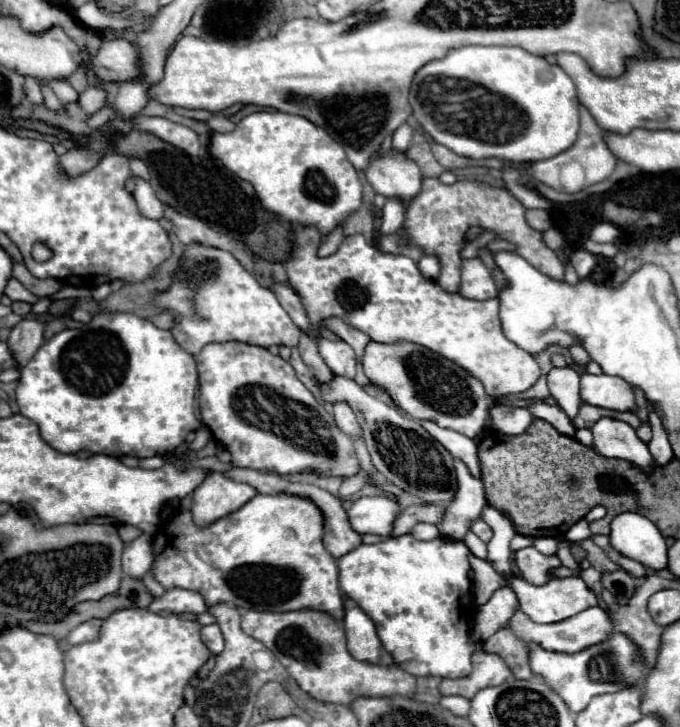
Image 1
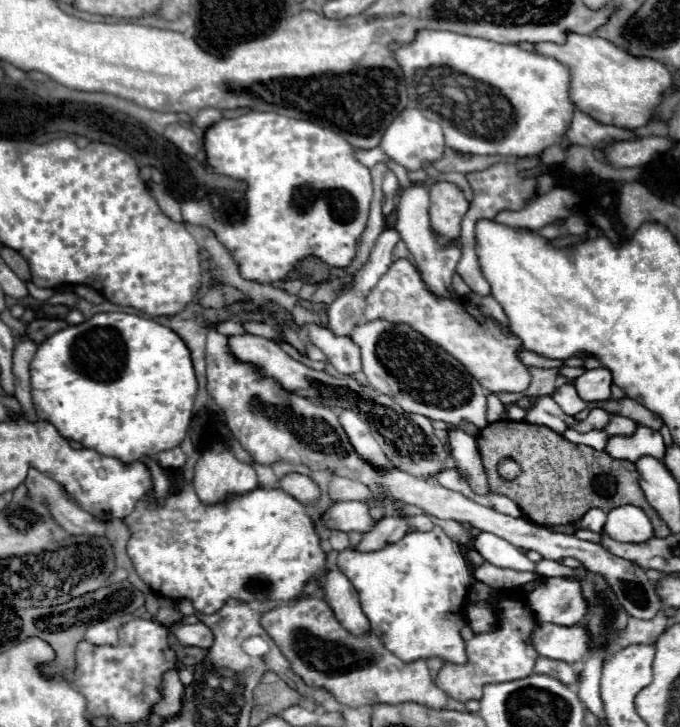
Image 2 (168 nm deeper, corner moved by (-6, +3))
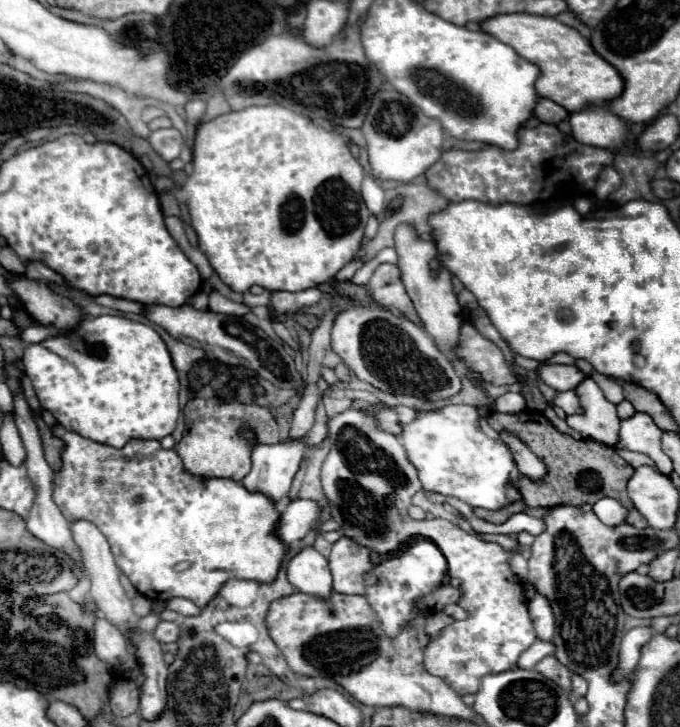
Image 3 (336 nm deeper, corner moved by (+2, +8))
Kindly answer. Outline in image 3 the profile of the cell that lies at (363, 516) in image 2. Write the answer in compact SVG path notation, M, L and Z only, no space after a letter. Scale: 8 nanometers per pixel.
M295 499L287 505L281 513L275 535L285 543L291 545L293 541L301 541L311 527L315 527L319 517L319 507L307 499Z

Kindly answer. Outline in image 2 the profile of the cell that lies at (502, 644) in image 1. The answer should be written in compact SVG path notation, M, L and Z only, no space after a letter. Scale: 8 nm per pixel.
M539 656L539 658L537 658L533 672L535 672L535 674L553 676L553 678L557 678L557 680L563 682L563 684L573 684L573 682L577 680L577 674L575 674L575 670L571 668L571 664L561 662L561 660L553 660L553 658L545 658L545 656Z

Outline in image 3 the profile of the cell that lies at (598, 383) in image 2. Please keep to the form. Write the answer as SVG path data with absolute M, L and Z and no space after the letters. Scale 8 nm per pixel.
M541 363L541 367L537 367L535 373L545 385L553 387L555 391L575 389L585 379L585 375L577 367L555 365L555 363Z

